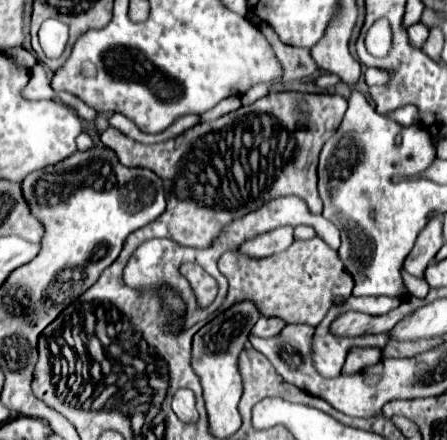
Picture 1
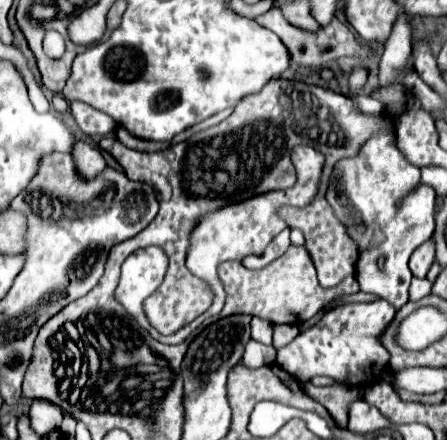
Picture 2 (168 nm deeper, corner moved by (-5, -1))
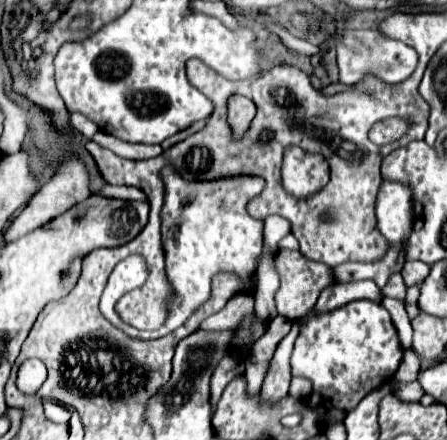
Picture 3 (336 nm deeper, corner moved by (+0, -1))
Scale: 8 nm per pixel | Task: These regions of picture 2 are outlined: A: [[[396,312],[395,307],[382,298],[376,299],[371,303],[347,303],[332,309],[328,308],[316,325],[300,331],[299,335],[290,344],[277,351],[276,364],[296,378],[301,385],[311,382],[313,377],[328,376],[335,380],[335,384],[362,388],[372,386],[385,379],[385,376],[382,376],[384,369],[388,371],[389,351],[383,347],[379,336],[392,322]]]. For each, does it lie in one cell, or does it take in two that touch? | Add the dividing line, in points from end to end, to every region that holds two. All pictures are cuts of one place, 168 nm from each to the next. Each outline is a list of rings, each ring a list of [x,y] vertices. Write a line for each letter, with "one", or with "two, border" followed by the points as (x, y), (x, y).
A: one

